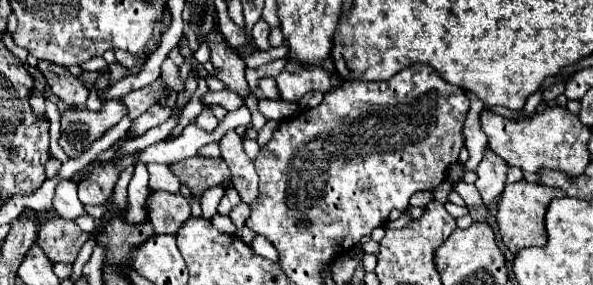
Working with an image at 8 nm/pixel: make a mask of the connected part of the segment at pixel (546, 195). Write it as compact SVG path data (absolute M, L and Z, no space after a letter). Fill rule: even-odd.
M517 181L503 189L499 207L497 207L497 225L499 225L501 241L513 255L517 255L525 247L543 247L547 243L543 219L545 219L549 201L555 197L565 197L565 193L551 189L547 185L541 185L541 183L535 185L535 183L527 183L527 181Z

